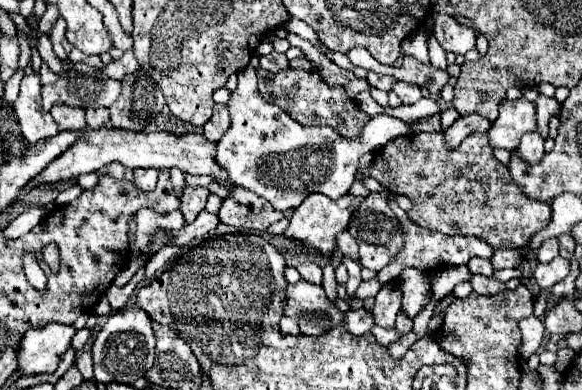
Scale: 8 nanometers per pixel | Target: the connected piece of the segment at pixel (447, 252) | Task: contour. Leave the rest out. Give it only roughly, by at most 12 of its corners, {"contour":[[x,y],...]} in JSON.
{"contour":[[391,201],[405,231],[401,251],[377,277],[395,283],[403,269],[423,273],[493,257],[473,235],[431,233]]}

